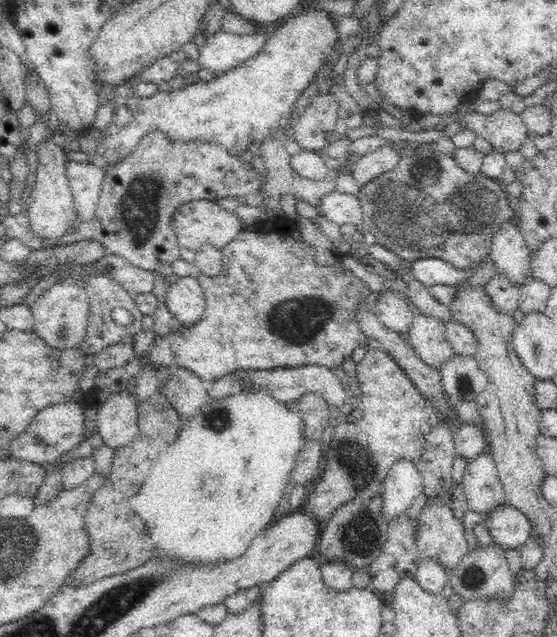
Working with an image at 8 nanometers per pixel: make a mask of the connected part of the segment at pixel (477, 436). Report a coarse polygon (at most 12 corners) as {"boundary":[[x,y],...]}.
{"boundary":[[455,425],[456,455],[468,461],[488,450],[481,426]]}

